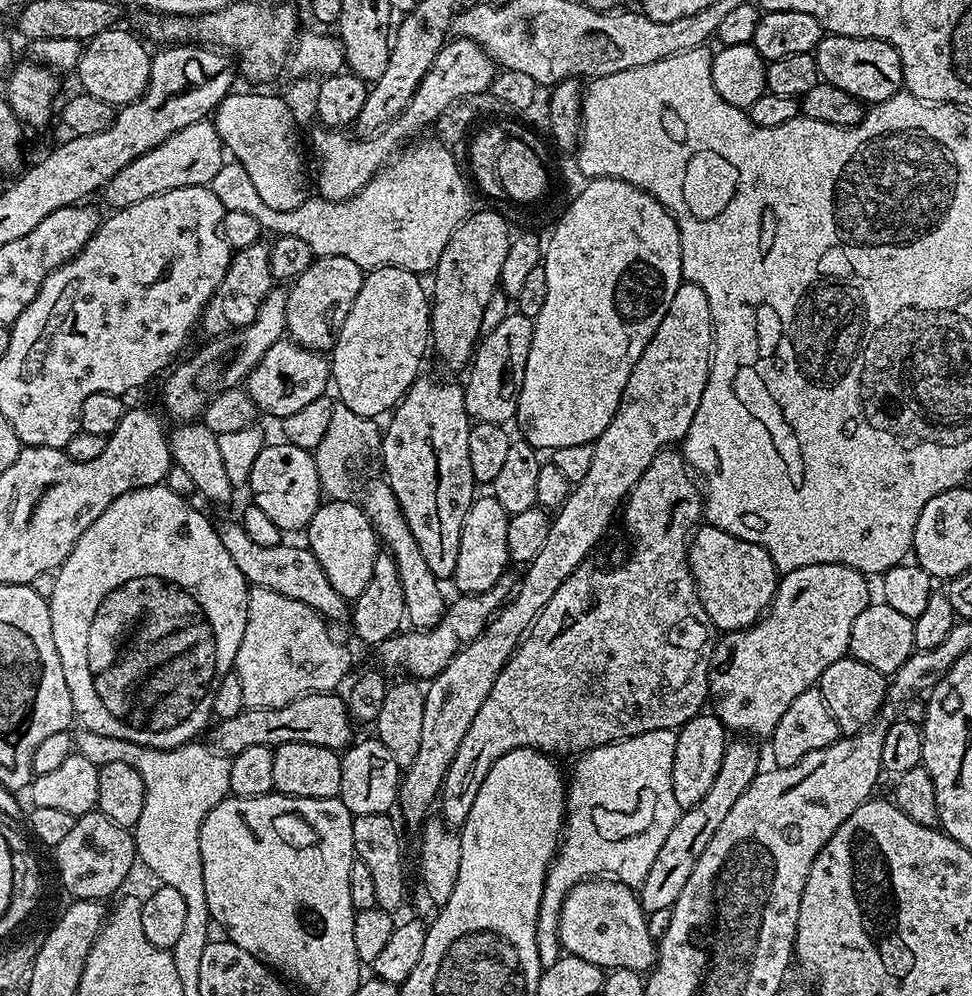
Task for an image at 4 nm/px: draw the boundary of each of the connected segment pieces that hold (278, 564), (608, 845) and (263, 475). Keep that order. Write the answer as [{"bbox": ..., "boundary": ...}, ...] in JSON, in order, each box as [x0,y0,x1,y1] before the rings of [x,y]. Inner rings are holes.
[{"bbox":[218,522,349,626],"boundary":[[[239,522],[224,525],[221,523],[218,531],[222,546],[226,546],[226,554],[230,554],[234,566],[242,570],[249,585],[277,592],[286,598],[310,606],[320,616],[323,616],[329,625],[335,626],[343,620],[345,623],[349,619],[349,601],[331,586],[330,578],[323,572],[318,558],[314,556],[309,547],[299,548],[298,545],[288,544],[288,542],[282,542],[278,546],[258,546],[258,542],[250,539],[250,534],[246,534],[246,530]]]},{"bbox":[536,736,681,969],"boundary":[[[635,736],[621,740],[619,744],[607,744],[601,748],[591,748],[583,753],[566,784],[566,811],[562,839],[556,857],[548,867],[546,882],[542,890],[542,902],[538,910],[536,937],[538,938],[538,958],[541,969],[554,966],[562,954],[560,947],[560,907],[576,884],[593,878],[615,878],[622,884],[638,886],[650,874],[650,866],[662,850],[662,842],[670,835],[670,830],[680,817],[681,808],[674,802],[672,767],[674,766],[674,743],[648,744],[648,736]]]},{"bbox":[247,442,322,533],"boundary":[[[287,442],[265,443],[250,470],[247,491],[252,491],[251,503],[263,510],[280,528],[281,533],[296,532],[307,528],[315,511],[322,503],[322,491],[313,453]]]}]

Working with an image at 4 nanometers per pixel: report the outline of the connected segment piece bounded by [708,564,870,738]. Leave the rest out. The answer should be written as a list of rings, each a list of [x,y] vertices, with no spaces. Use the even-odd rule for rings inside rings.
[[[815,564],[790,570],[779,577],[776,596],[767,614],[750,627],[737,632],[725,632],[717,639],[708,691],[711,703],[716,703],[714,714],[729,733],[743,734],[748,738],[771,737],[778,726],[778,718],[786,714],[786,706],[790,706],[798,694],[817,687],[822,670],[826,670],[830,662],[838,662],[849,655],[848,643],[854,618],[858,618],[858,614],[862,614],[870,602],[868,580],[865,573],[841,564]]]

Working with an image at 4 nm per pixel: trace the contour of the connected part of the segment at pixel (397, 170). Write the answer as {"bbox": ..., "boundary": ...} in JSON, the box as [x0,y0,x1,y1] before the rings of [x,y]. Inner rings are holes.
{"bbox":[210,138,473,274],"boundary":[[[429,138],[421,144],[414,145],[413,148],[406,148],[372,176],[370,182],[366,182],[366,186],[358,190],[358,194],[338,201],[307,198],[296,209],[285,212],[272,210],[262,202],[261,195],[250,182],[246,170],[237,162],[224,163],[218,174],[214,174],[210,187],[218,202],[222,202],[225,212],[239,210],[251,214],[265,233],[274,232],[277,237],[302,238],[316,256],[350,258],[350,262],[365,270],[401,268],[417,274],[431,273],[438,258],[442,258],[442,250],[446,250],[446,242],[450,242],[454,230],[458,230],[461,222],[473,211],[472,196],[468,193],[470,184],[462,168],[460,173],[460,168],[452,157],[453,149],[449,145]]]}

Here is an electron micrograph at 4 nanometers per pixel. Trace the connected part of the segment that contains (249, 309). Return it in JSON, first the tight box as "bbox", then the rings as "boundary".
{"bbox":[202,242,274,337],"boundary":[[[261,242],[254,246],[246,246],[246,250],[233,255],[222,282],[204,307],[202,328],[209,332],[207,334],[209,337],[223,336],[225,332],[244,328],[250,322],[254,322],[266,294],[274,287],[268,251],[269,245]]]}

